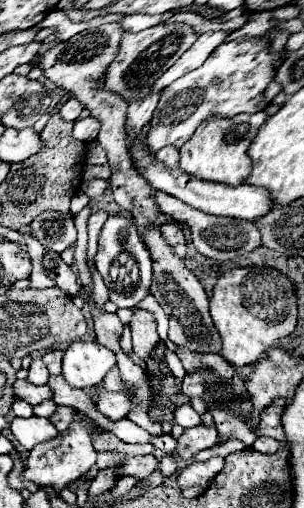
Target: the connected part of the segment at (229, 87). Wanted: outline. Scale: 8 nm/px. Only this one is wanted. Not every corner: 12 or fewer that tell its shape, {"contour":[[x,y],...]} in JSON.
{"contour":[[266,37],[222,43],[162,91],[146,145],[180,149],[212,113],[266,107]]}

